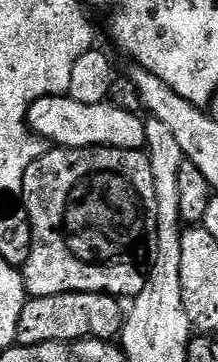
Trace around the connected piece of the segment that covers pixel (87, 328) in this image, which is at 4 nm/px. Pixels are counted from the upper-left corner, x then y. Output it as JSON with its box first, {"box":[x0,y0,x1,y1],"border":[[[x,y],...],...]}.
{"box":[17,293,124,346],"border":[[[61,293],[47,297],[30,297],[20,315],[17,344],[19,346],[43,345],[49,341],[69,343],[87,339],[113,342],[121,334],[123,324],[124,305],[122,309],[121,303],[110,293]]]}

